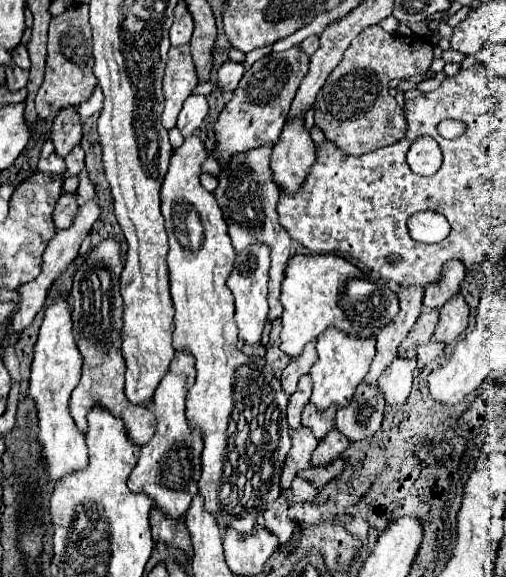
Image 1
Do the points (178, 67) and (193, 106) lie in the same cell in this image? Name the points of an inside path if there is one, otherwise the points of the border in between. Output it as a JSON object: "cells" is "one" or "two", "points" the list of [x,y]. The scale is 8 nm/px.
{"cells":"two","points":[[176,127],[179,112],[182,110],[184,101],[191,94]]}

